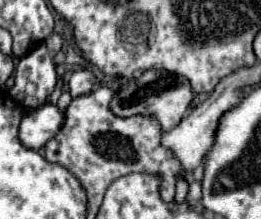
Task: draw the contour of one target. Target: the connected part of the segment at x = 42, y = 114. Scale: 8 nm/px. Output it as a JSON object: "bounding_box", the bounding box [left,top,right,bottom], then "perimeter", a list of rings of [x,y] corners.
{"bounding_box":[18,103,62,151],"perimeter":[[[46,103],[22,117],[18,139],[24,147],[40,151],[46,145],[46,139],[52,139],[58,133],[58,127],[62,127],[62,113],[54,105]]]}

